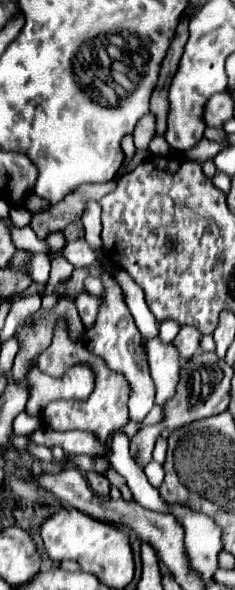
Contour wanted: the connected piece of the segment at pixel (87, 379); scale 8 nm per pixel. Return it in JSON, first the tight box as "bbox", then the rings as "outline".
{"bbox":[27,361,93,415],"outline":[[[37,361],[27,371],[29,403],[27,413],[39,415],[43,407],[55,399],[87,399],[93,389],[93,371],[87,364],[72,366],[61,378],[49,377],[39,371]]]}

